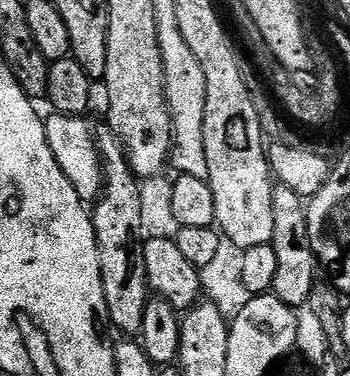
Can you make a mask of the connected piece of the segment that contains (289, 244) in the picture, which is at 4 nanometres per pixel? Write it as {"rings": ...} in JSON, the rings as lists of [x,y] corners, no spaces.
{"rings":[[[277,184],[273,187],[273,207],[275,208],[275,232],[271,245],[275,248],[275,260],[279,265],[275,268],[275,284],[271,293],[279,300],[283,300],[283,304],[294,308],[305,308],[309,304],[311,288],[319,281],[319,263],[311,248],[311,236],[307,228],[307,202],[295,192],[291,192],[291,188]]]}

